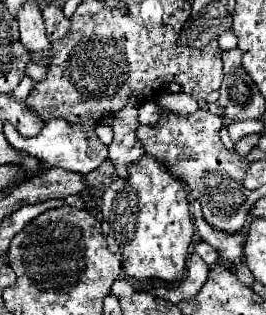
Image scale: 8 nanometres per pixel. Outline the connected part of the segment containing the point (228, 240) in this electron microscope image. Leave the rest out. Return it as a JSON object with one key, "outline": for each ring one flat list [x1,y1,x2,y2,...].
{"outline":[[195,203,193,211,195,211,195,225,197,225,201,239,209,243,211,247,215,247,219,255,229,263,229,269,235,271,235,267,243,261,243,243,245,243,243,233,239,231,225,233,225,231,217,231,215,227,209,227,209,223,205,223,203,215,199,213,199,203]]}

